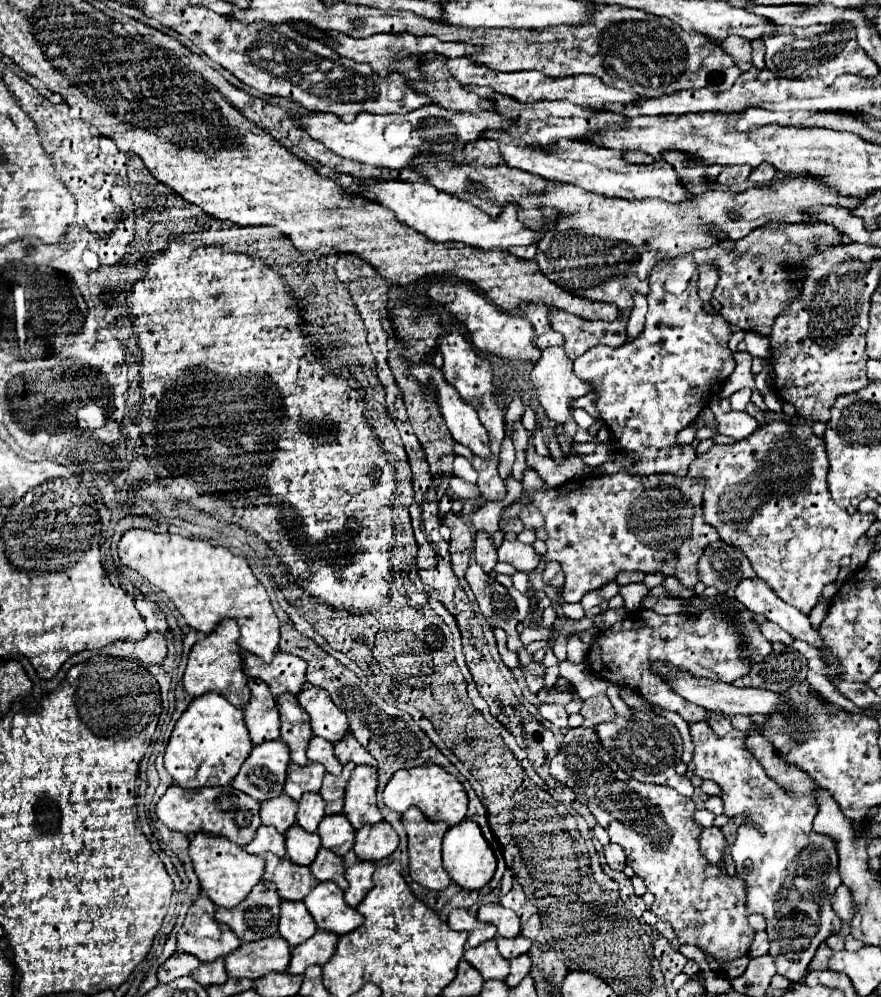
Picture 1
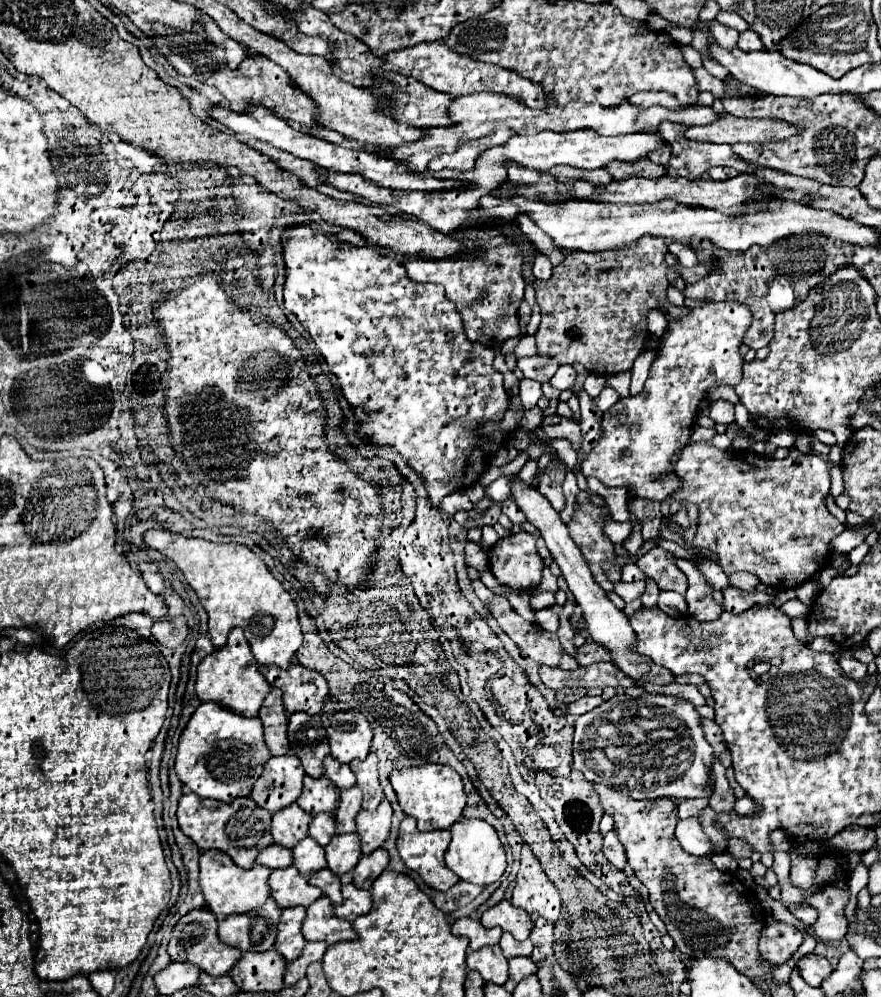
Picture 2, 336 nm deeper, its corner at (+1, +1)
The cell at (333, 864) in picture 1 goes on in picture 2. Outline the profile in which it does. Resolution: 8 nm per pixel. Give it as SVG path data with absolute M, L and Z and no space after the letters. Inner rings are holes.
M323 868L323 870L315 872L315 874L309 878L309 884L311 884L311 886L321 888L321 892L331 900L331 904L333 904L333 906L337 906L339 902L343 902L339 876L337 876L337 874L331 874L331 870Z

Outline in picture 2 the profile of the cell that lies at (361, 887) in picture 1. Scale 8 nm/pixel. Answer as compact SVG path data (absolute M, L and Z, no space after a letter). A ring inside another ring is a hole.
M347 884L347 886L343 886L343 904L335 906L333 908L333 914L337 918L343 918L343 920L353 922L357 916L369 914L371 906L373 906L371 892L359 890L353 884Z

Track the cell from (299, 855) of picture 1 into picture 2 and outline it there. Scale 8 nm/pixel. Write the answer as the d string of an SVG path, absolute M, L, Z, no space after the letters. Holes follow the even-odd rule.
M309 836L303 838L295 848L293 848L293 864L297 866L297 870L303 874L303 876L309 876L317 870L323 870L327 866L325 862L325 850L313 842Z

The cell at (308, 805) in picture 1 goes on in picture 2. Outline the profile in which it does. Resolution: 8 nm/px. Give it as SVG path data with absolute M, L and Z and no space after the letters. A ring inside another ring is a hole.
M315 814L313 816L313 822L309 826L309 836L319 846L327 846L335 834L337 834L337 826L335 826L333 814Z

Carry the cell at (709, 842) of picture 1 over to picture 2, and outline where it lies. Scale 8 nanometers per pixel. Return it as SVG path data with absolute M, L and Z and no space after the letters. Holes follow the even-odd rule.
M697 818L679 820L675 834L685 852L693 856L711 856L711 840L703 832L703 826Z

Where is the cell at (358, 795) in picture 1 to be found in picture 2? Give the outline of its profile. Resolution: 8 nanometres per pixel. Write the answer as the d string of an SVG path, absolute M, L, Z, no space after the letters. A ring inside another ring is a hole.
M383 800L375 812L367 812L367 810L359 812L357 834L361 838L365 856L375 852L377 848L381 848L383 842L387 840L389 826L391 826L391 814L393 814L393 810L387 800Z

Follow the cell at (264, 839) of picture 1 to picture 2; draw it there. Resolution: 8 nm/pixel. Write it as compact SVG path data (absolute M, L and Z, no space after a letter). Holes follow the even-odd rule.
M273 844L273 846L269 846L269 848L265 848L265 850L259 852L257 864L267 866L271 870L275 870L275 868L287 868L287 866L293 864L293 852L289 848Z

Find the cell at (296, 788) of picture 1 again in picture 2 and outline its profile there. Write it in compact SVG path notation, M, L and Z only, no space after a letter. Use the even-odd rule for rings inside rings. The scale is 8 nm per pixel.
M305 778L303 794L299 796L297 804L309 814L333 812L339 806L339 790L329 778Z

